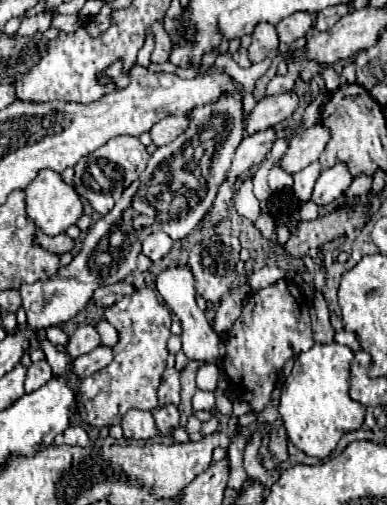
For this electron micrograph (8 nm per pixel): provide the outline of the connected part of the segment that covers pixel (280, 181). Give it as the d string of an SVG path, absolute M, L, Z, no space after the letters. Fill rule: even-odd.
M274 166L268 174L270 188L292 188L293 176L284 172L279 166Z

